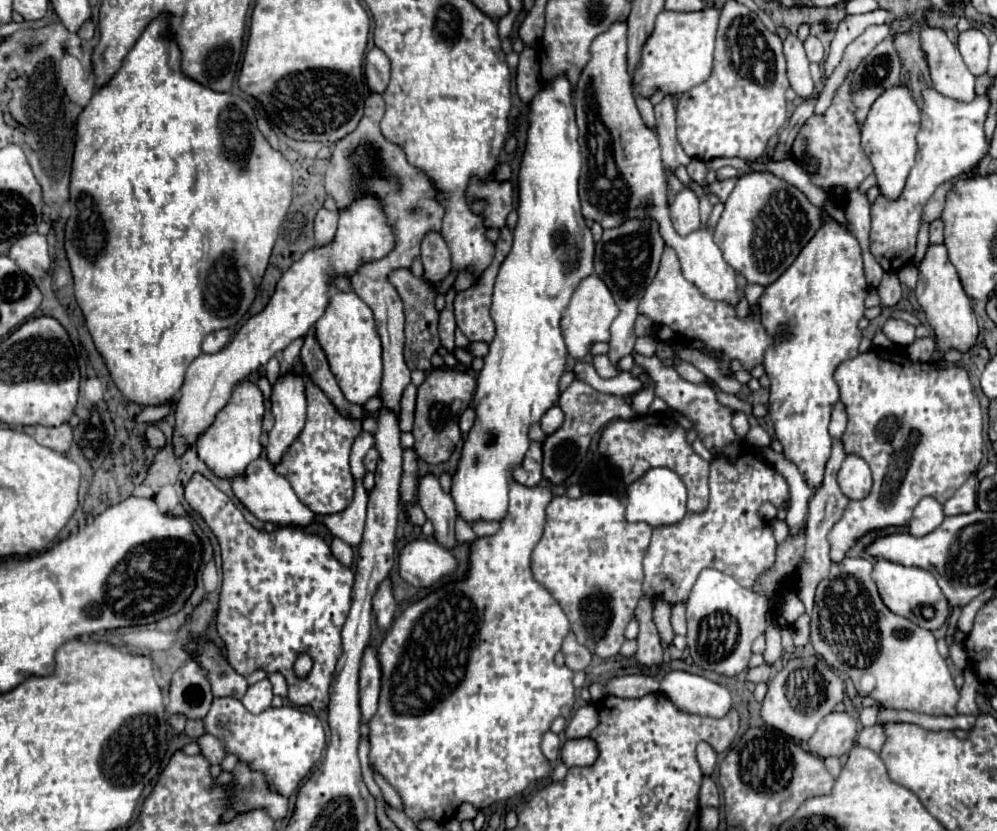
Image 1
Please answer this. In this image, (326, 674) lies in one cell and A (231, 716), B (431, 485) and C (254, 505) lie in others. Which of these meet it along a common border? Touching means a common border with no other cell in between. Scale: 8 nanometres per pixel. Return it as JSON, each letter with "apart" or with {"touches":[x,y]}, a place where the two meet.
{"A":{"touches":[296,706]},"B":"apart","C":{"touches":[292,525]}}

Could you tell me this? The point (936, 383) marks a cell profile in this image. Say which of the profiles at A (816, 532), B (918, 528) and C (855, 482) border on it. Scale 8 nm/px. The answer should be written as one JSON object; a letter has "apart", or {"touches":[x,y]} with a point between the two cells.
{"A":{"touches":[832,528]},"B":{"touches":[920,500]},"C":{"touches":[871,475]}}

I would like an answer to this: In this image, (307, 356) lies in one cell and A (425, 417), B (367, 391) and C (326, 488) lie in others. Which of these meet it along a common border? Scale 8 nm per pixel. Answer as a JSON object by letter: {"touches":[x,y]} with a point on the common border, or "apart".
{"A":"apart","B":{"touches":[332,373]},"C":{"touches":[326,394]}}

